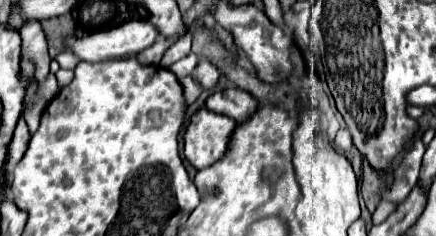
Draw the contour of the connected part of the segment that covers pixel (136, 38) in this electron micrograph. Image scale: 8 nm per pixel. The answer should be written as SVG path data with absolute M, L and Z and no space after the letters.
M130 21L120 27L98 31L80 39L68 39L68 47L82 61L108 61L136 57L158 39L158 29L146 21Z

